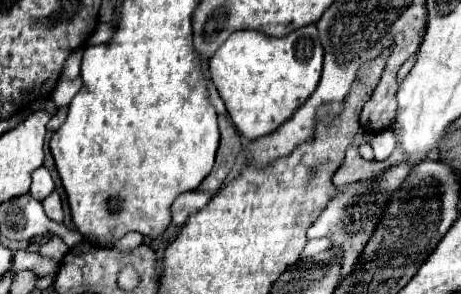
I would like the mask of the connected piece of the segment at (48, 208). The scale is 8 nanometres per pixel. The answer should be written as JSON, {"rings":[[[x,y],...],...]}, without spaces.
{"rings":[[[50,194],[42,204],[44,204],[44,212],[46,212],[46,216],[50,220],[54,220],[58,224],[64,220],[64,216],[62,216],[62,202],[60,202],[58,194]]]}

